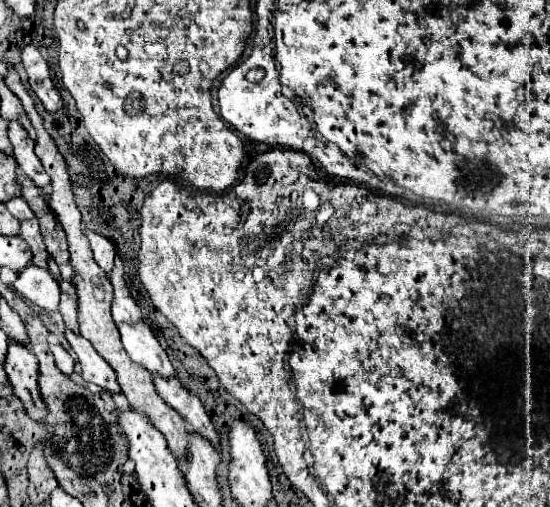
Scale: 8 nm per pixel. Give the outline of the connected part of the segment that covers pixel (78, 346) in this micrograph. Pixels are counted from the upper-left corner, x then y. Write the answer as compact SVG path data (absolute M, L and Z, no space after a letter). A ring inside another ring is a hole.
M66 329L66 339L68 339L72 351L78 357L78 365L82 369L82 379L90 381L90 383L96 383L106 391L118 393L120 387L116 383L114 369L96 353L92 343L88 339L84 339L82 335L76 335L76 333L72 333L68 329Z

